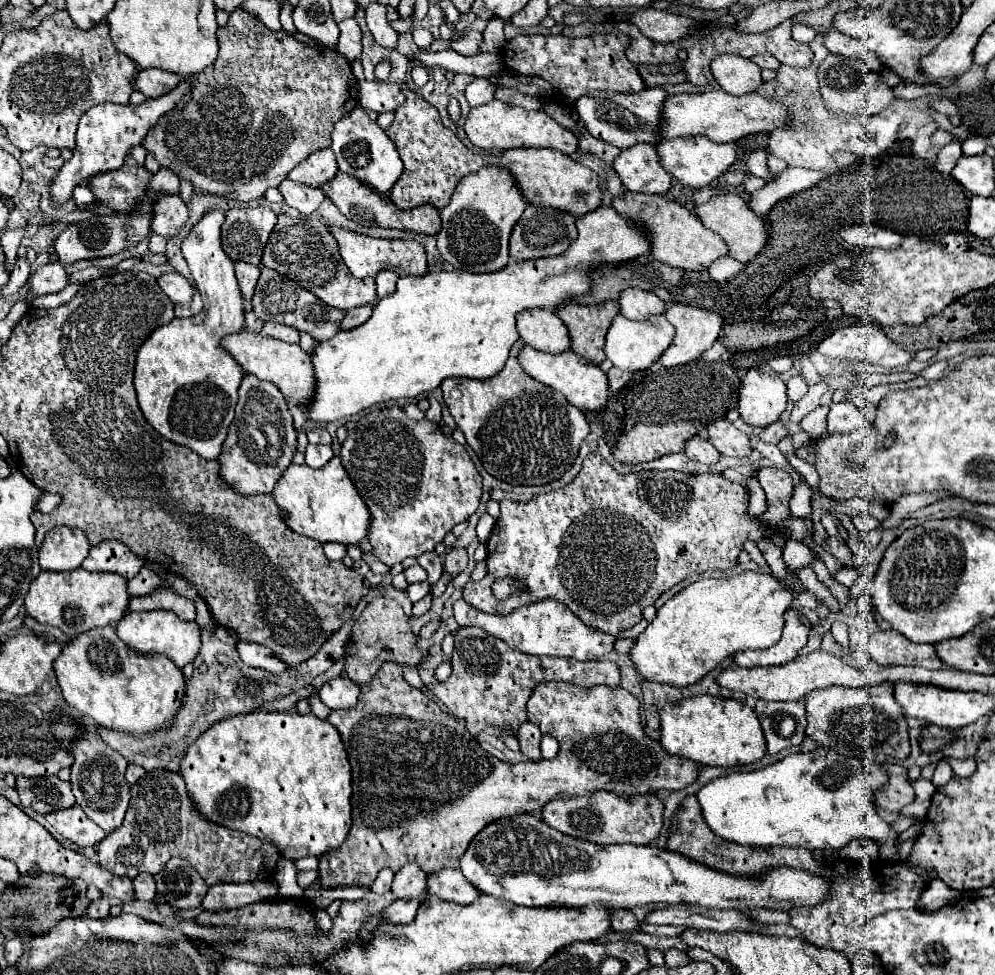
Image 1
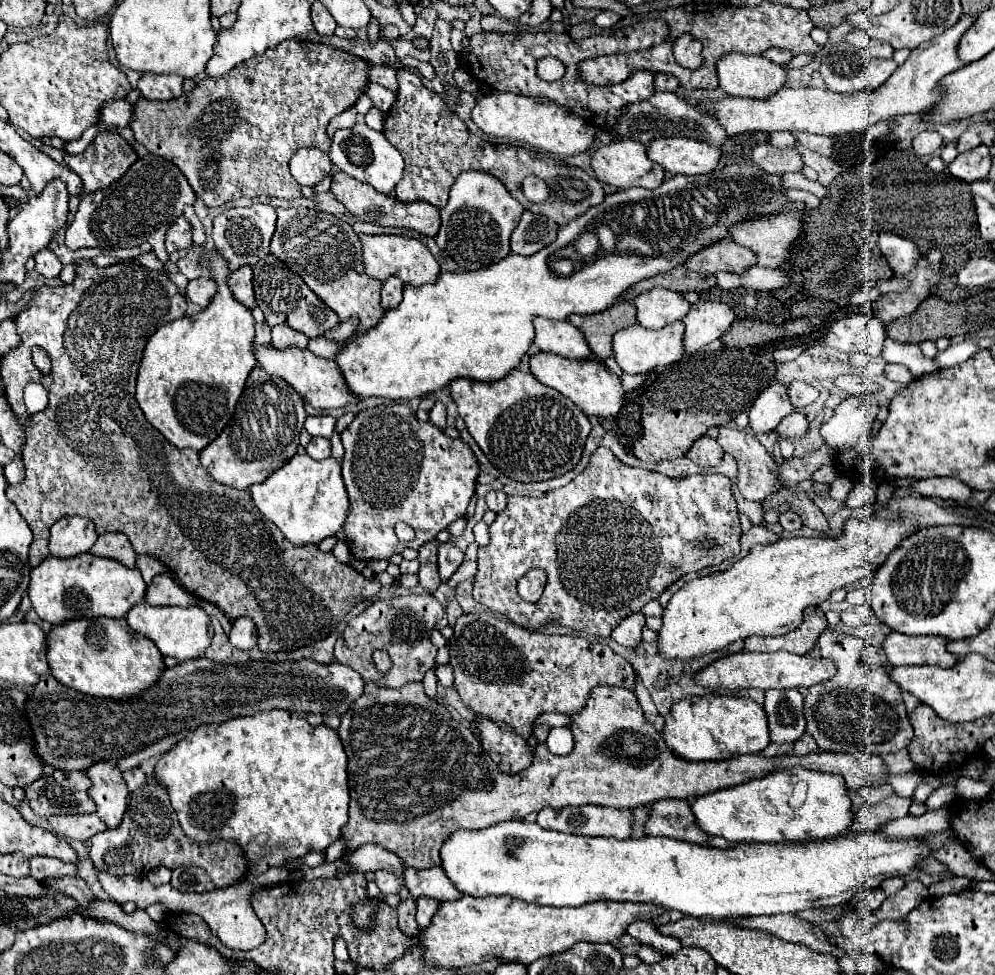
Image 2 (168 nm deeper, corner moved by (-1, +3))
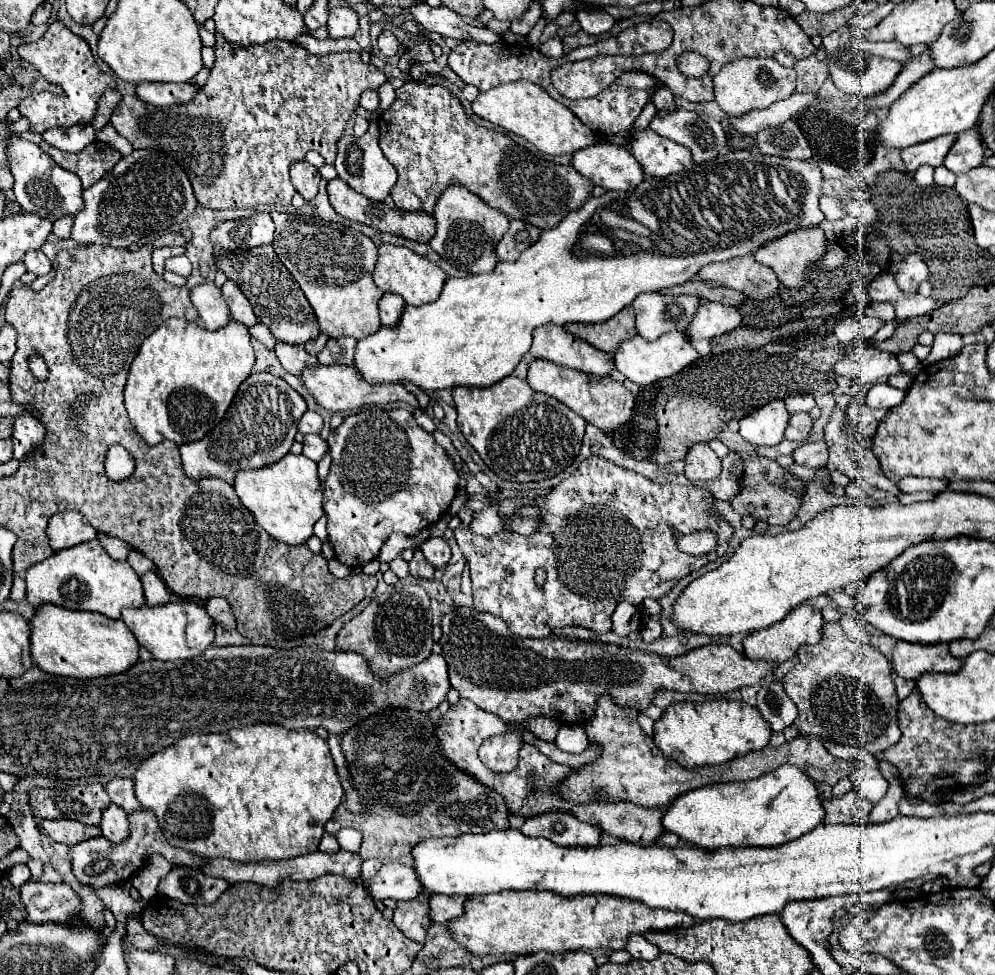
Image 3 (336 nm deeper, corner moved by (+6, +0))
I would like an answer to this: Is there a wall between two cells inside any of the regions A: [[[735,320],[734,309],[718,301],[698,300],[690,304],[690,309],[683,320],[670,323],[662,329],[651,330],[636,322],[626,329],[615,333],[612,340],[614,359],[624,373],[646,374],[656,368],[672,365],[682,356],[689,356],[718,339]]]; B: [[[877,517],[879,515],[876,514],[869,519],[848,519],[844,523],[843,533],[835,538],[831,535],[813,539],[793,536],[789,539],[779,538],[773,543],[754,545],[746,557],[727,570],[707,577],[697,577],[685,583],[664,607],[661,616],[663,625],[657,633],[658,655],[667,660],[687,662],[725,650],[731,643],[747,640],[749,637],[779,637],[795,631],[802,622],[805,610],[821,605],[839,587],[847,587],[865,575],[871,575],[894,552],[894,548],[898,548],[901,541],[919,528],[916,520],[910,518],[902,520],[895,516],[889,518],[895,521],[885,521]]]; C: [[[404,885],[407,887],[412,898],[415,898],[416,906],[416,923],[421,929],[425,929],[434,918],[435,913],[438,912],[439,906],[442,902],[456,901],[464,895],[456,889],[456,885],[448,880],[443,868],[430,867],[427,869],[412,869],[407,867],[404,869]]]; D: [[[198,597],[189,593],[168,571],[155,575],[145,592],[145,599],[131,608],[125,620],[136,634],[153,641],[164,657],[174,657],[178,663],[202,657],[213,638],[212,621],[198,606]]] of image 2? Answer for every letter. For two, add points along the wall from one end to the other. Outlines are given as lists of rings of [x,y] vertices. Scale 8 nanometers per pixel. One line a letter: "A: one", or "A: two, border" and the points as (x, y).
A: two, border (682, 320), (681, 322), (684, 326), (682, 336), (684, 355)
B: one
C: two, border (415, 898), (424, 895), (441, 902)
D: two, border (144, 600), (154, 605), (197, 606)

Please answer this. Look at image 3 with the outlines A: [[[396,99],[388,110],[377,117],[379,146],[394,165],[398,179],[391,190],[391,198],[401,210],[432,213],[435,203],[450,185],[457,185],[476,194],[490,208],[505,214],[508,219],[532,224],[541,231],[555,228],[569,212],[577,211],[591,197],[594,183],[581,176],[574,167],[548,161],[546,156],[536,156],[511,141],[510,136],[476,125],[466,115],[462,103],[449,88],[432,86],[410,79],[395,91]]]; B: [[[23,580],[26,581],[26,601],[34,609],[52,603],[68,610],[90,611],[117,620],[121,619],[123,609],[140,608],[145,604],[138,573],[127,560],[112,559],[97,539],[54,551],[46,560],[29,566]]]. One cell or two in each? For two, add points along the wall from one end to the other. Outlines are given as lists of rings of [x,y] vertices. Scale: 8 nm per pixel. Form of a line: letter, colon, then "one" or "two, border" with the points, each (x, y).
A: one
B: one

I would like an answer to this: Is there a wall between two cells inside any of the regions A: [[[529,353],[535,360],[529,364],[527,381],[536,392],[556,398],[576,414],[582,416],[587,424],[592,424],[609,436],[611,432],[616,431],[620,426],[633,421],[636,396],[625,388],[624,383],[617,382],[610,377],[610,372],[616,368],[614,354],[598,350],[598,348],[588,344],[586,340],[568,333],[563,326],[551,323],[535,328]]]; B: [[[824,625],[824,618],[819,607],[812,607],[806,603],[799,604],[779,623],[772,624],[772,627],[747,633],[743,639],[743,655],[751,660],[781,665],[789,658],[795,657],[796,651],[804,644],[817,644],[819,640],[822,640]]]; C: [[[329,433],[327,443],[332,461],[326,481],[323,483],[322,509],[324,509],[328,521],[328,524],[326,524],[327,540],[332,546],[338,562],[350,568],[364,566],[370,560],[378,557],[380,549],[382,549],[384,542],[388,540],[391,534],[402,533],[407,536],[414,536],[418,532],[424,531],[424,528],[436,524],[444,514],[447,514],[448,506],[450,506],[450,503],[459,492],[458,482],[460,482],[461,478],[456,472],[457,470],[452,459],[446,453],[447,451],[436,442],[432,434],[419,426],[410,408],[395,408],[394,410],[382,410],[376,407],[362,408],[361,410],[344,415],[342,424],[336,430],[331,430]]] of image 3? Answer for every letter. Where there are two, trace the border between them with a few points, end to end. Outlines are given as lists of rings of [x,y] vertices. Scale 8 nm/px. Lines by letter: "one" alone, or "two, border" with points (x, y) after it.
A: two, border (535, 359), (549, 359), (556, 364), (592, 373), (599, 377), (609, 377)
B: one
C: one

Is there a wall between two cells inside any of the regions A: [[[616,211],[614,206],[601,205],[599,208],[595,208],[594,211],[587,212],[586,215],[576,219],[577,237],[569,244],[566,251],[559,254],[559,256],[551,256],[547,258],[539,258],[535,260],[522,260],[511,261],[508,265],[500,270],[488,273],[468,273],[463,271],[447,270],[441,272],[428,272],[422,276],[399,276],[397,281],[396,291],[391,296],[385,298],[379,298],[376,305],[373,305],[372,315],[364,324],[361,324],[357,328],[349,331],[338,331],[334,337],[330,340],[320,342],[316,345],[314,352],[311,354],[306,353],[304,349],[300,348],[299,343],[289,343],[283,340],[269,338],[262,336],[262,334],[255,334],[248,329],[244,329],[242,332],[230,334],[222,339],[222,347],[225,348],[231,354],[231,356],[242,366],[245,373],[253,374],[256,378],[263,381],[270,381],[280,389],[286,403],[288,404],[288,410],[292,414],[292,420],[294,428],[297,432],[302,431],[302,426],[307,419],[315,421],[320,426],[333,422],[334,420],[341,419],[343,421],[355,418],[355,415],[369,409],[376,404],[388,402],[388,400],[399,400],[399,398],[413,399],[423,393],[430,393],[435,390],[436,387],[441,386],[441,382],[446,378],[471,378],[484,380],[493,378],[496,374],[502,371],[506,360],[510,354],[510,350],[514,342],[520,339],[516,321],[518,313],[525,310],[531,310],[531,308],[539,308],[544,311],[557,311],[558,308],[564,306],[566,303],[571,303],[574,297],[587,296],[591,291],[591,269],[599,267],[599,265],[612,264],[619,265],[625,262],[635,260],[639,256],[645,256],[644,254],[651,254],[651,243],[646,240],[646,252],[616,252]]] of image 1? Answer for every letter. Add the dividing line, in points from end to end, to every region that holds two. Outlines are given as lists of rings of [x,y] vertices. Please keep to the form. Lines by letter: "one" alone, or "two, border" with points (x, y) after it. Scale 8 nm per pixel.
A: two, border (311, 354), (315, 390), (311, 401), (306, 407), (307, 418)

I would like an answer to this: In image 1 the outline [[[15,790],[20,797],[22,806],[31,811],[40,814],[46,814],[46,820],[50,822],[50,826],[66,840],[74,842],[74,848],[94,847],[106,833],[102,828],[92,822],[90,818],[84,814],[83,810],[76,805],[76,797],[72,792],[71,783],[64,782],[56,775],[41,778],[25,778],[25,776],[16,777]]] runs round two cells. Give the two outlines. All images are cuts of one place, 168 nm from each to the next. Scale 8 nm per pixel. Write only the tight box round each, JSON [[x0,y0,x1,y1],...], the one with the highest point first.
[[15,775,76,815],[46,805,106,848]]

